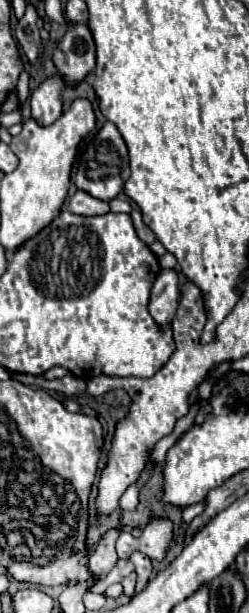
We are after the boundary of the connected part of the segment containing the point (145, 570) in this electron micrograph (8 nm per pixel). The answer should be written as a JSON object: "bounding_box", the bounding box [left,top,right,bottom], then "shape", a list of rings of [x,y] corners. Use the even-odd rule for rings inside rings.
{"bounding_box":[129,554,151,592],"shape":[[[133,554],[129,558],[135,566],[135,572],[137,572],[137,588],[135,592],[141,592],[145,586],[147,586],[147,580],[149,580],[149,574],[151,574],[151,560],[147,554]]]}

